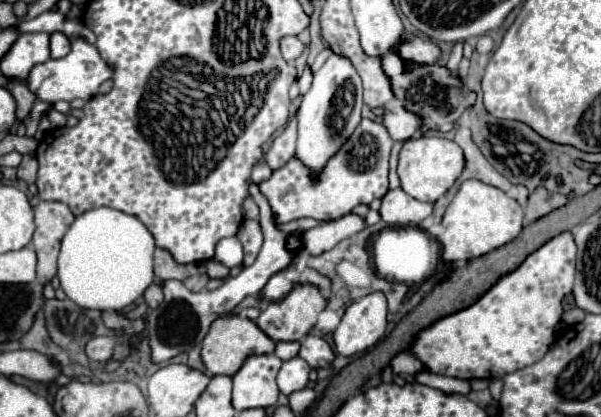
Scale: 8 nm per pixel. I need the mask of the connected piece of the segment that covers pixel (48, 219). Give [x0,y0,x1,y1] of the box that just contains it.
[32,201,74,283]

